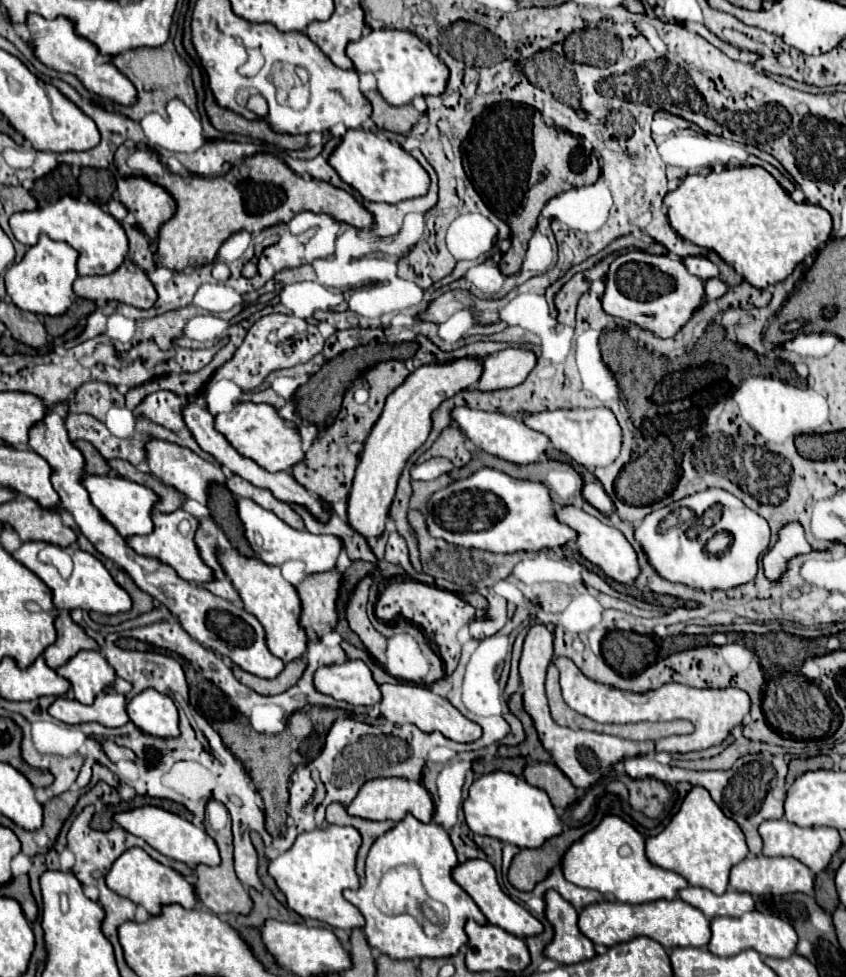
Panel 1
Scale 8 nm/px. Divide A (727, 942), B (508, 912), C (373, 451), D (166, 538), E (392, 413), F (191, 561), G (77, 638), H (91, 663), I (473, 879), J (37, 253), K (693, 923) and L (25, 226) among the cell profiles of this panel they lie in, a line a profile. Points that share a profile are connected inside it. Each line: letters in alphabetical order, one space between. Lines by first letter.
A
B I
C E
D F
G
H
J
K
L

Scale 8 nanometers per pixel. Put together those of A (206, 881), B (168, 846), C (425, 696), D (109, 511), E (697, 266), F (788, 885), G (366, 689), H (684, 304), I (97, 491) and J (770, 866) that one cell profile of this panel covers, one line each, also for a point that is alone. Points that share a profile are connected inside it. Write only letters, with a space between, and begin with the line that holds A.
A
B
C
D I
E
F J
G
H

